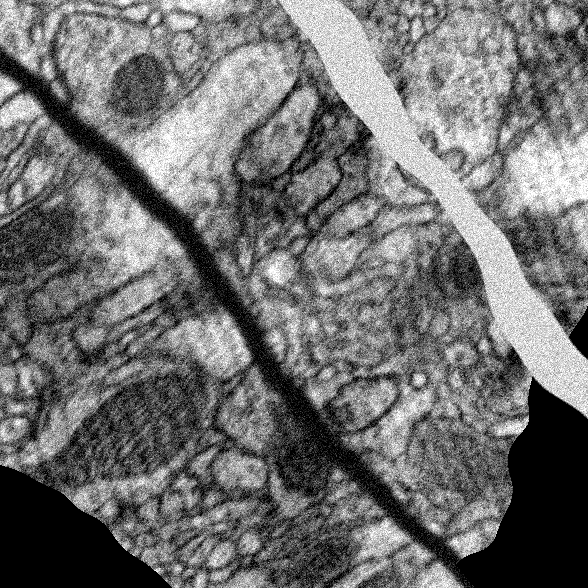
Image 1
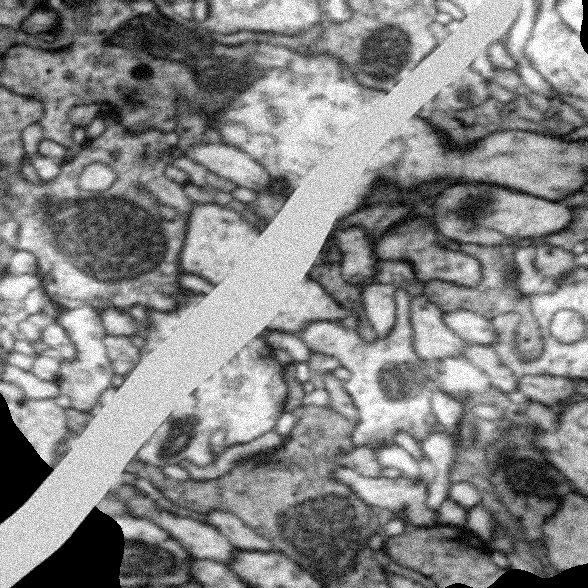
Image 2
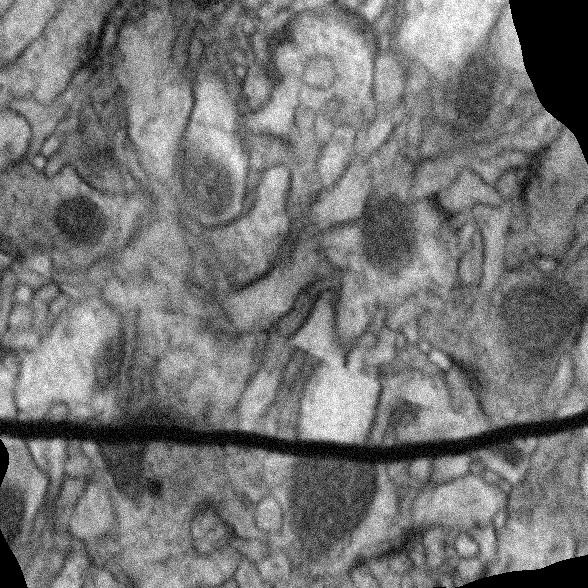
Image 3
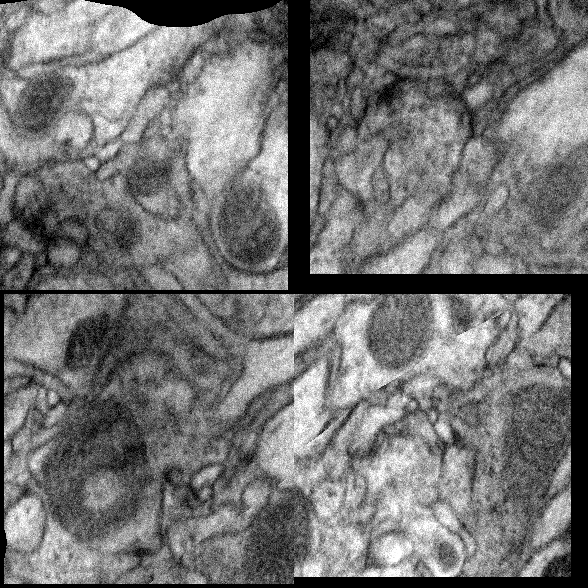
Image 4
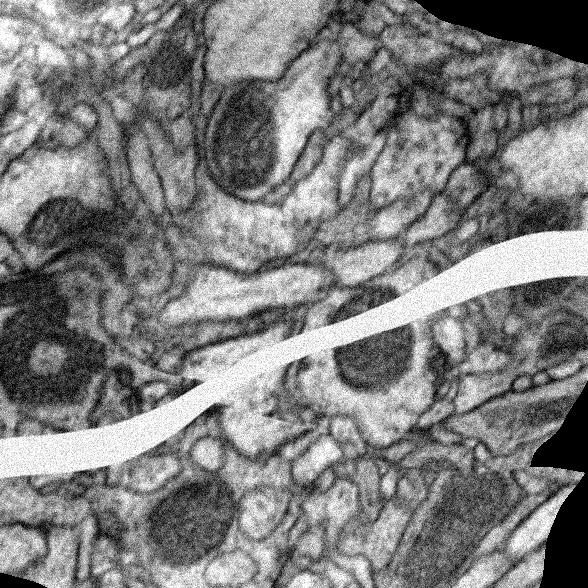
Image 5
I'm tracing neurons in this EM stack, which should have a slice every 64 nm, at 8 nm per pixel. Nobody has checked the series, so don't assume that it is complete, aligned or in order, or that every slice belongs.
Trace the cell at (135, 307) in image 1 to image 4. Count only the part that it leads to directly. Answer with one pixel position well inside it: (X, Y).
(270, 363)

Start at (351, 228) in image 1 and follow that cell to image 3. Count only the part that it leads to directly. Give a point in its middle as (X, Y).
(335, 156)

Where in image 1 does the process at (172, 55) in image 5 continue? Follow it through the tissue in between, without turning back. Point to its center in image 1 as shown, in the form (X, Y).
(183, 50)

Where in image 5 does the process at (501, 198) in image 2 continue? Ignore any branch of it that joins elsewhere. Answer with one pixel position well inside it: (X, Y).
(253, 134)

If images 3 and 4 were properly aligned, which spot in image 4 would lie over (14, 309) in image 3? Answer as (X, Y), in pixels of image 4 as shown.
(0, 266)

